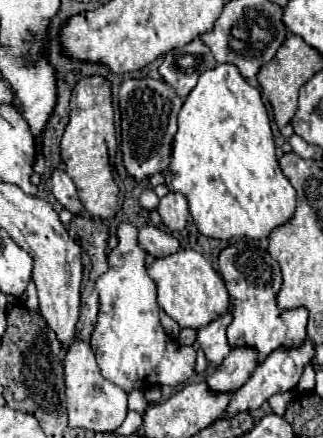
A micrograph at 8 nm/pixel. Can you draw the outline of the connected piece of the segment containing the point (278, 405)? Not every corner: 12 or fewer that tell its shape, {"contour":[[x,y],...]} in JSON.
{"contour":[[291,391],[277,393],[269,400],[272,411],[283,416],[293,400]]}

